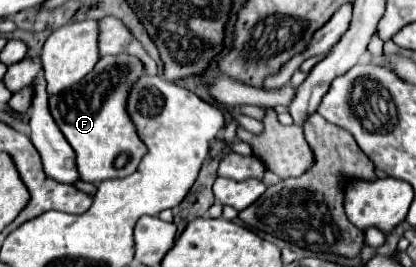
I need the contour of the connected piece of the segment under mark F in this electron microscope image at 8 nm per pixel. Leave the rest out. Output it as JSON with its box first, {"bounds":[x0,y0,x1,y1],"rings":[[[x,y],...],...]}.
{"bounds":[49,53,147,185],"rings":[[[127,53],[107,55],[99,59],[89,77],[83,77],[73,87],[49,97],[49,111],[77,153],[77,169],[83,181],[99,185],[105,179],[127,177],[135,173],[139,161],[147,153],[147,147],[127,113],[129,91],[143,71],[145,67],[137,57]]]}

